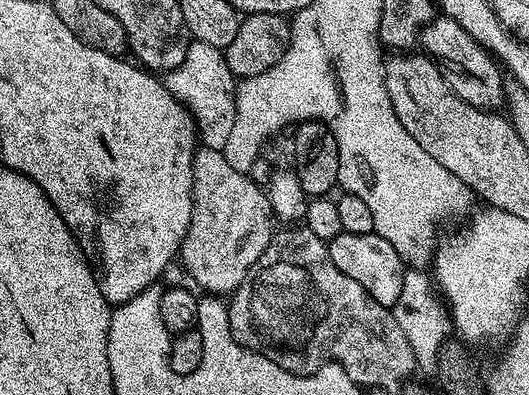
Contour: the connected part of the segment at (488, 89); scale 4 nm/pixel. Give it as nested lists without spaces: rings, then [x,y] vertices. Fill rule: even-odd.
[[[446,16],[432,18],[420,32],[418,45],[422,53],[438,65],[444,80],[451,85],[453,92],[457,92],[457,96],[461,96],[461,100],[492,112],[504,105],[505,76],[500,63],[477,40],[473,40],[473,36],[469,36],[469,32],[465,32],[457,20]]]

